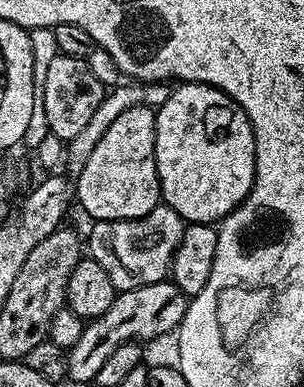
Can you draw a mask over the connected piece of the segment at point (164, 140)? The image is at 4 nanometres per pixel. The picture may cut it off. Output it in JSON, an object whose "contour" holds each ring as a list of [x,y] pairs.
{"contour":[[[182,83],[171,88],[167,101],[156,109],[154,158],[162,188],[162,201],[171,205],[183,222],[195,225],[217,223],[238,208],[238,204],[250,194],[250,188],[254,186],[254,129],[250,126],[246,112],[224,91],[211,85]]]}

